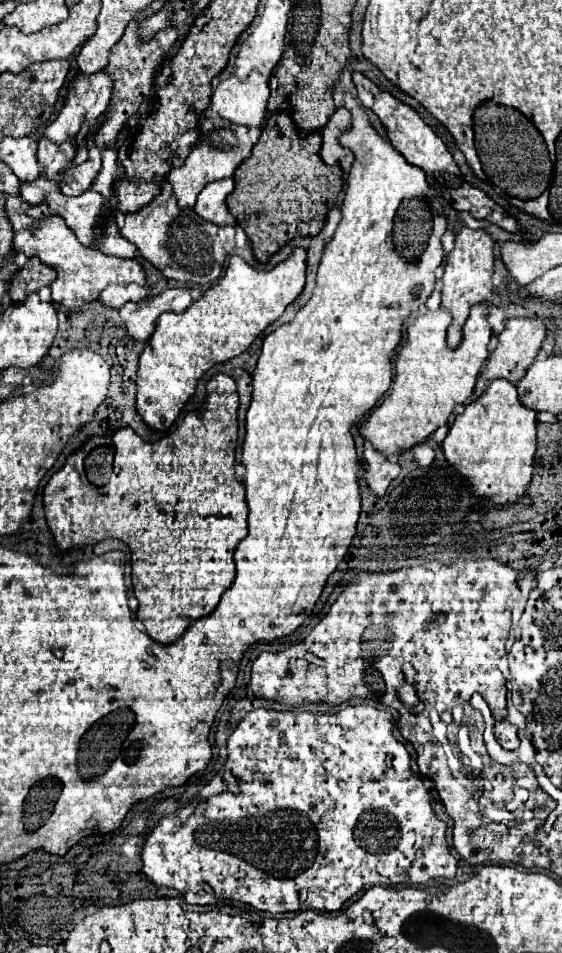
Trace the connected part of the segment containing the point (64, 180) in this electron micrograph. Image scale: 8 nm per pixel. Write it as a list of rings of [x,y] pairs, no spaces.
[[[89,147],[89,159],[79,165],[79,167],[71,167],[61,175],[61,193],[75,197],[79,193],[85,193],[91,183],[95,181],[97,173],[101,169],[101,149],[99,147]]]

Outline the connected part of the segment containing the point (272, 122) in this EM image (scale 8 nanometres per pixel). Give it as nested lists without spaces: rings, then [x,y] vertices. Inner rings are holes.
[[[279,111],[267,119],[251,157],[237,167],[235,191],[227,197],[227,207],[247,233],[259,263],[267,263],[295,237],[315,237],[343,187],[341,167],[325,165],[319,157],[321,135],[301,137],[289,115],[289,111]]]

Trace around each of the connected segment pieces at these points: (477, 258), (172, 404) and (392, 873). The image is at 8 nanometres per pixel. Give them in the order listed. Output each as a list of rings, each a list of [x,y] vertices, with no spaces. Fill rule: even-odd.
[[[463,227],[461,233],[455,237],[455,249],[445,259],[445,275],[443,275],[443,291],[441,291],[441,305],[453,317],[453,321],[447,329],[447,347],[449,349],[457,349],[457,345],[461,343],[463,325],[469,317],[471,307],[479,305],[479,303],[491,305],[493,263],[495,263],[495,253],[493,253],[491,235],[481,231],[481,229],[475,231],[475,229]]]
[[[297,247],[287,261],[263,273],[247,265],[241,257],[231,257],[221,281],[191,303],[185,313],[163,313],[157,319],[155,331],[139,357],[135,379],[135,409],[149,429],[167,431],[195,393],[197,381],[213,365],[241,355],[283,315],[285,307],[293,303],[305,287],[305,259],[307,251]]]
[[[349,705],[343,711],[335,715],[313,715],[313,713],[281,713],[281,711],[265,711],[257,709],[247,713],[247,717],[237,725],[233,735],[227,741],[229,757],[227,767],[237,779],[239,793],[233,795],[229,791],[223,791],[205,803],[197,807],[197,811],[179,827],[173,827],[173,819],[163,817],[159,825],[153,829],[153,833],[147,837],[147,843],[143,847],[141,859],[143,859],[143,873],[155,883],[163,887],[173,887],[183,893],[185,901],[191,905],[211,905],[211,891],[215,899],[233,899],[241,903],[249,903],[261,911],[269,911],[271,915],[277,913],[289,913],[299,909],[317,909],[317,911],[339,911],[345,901],[349,901],[355,893],[359,893],[363,887],[383,885],[383,887],[395,887],[395,885],[423,885],[429,879],[453,879],[457,871],[457,859],[449,853],[449,845],[445,839],[447,825],[435,817],[435,811],[429,803],[429,793],[423,787],[423,781],[413,775],[411,771],[411,757],[403,743],[399,743],[393,737],[393,717],[383,711],[375,709],[371,705]]]

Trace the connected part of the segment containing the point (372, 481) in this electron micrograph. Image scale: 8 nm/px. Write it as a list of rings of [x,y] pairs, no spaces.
[[[365,449],[363,453],[367,465],[365,465],[365,471],[363,471],[363,479],[369,487],[369,491],[375,495],[375,497],[383,497],[389,483],[399,475],[401,467],[397,463],[391,463],[385,455],[381,455],[379,451],[375,449]]]

